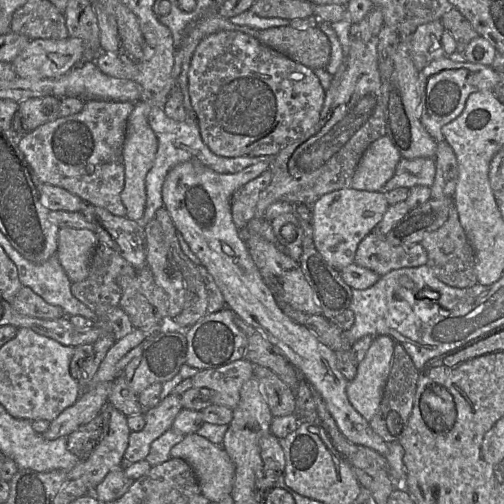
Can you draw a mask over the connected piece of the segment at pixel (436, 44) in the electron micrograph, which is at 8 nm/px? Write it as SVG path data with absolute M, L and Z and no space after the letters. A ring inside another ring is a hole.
M440 20L422 24L410 36L411 57L420 72L431 61L445 55L441 37L445 28Z

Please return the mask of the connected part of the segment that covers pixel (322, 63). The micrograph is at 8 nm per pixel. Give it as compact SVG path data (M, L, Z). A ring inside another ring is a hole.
M314 24L306 29L287 25L260 30L256 39L311 70L325 69L330 61L329 39Z

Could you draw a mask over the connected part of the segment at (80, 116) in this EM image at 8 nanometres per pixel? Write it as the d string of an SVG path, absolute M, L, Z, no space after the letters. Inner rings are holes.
M85 100L79 113L61 116L25 133L18 142L18 148L41 183L61 187L86 203L104 208L115 216L126 217L126 208L120 198L124 186L122 152L126 123L133 107L132 102Z

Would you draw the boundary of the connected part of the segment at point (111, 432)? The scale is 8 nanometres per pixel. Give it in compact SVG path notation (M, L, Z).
M107 404L100 412L102 436L91 455L68 472L68 479L81 480L91 492L113 469L124 465L124 453L131 433L127 416Z

